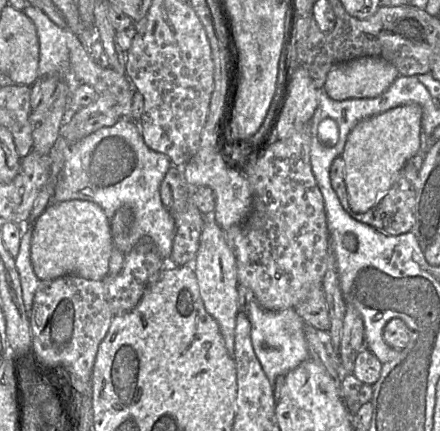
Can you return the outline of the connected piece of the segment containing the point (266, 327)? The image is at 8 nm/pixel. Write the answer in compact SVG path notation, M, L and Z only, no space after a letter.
M257 301L250 303L247 315L255 354L273 389L277 376L286 375L311 358L304 334L305 323L292 308L270 311L262 308Z

